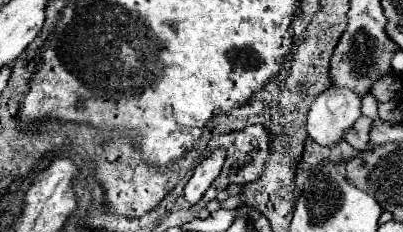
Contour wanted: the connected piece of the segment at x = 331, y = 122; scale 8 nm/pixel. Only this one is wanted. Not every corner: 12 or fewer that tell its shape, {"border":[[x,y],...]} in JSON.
{"border":[[329,86],[313,104],[307,132],[319,146],[345,138],[361,98]]}

